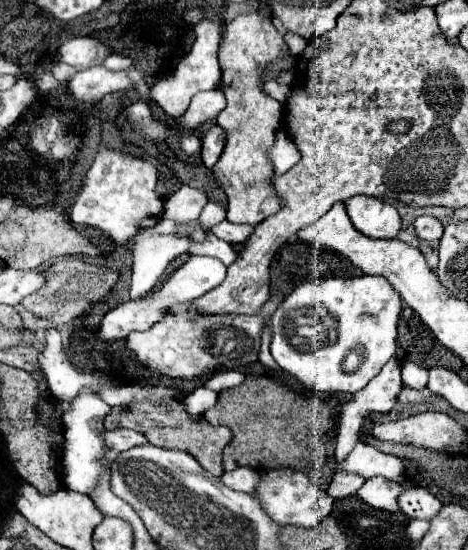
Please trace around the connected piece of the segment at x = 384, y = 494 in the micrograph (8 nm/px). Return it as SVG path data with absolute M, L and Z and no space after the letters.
M377 476L377 478L367 480L367 482L359 488L357 496L359 496L365 504L369 504L371 508L397 514L397 512L399 512L397 498L399 498L401 492L403 492L405 488L409 488L409 486L413 486L413 484L411 484L411 482L405 482L405 484L397 484L397 482L395 482L395 484L391 484L389 480Z

